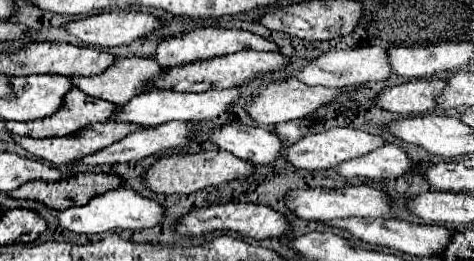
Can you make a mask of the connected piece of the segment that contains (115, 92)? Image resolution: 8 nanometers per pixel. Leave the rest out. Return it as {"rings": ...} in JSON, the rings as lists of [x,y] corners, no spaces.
{"rings":[[[117,56],[115,64],[97,76],[71,76],[71,84],[93,98],[113,104],[129,102],[133,94],[141,94],[141,82],[153,78],[161,66],[149,58]]]}

